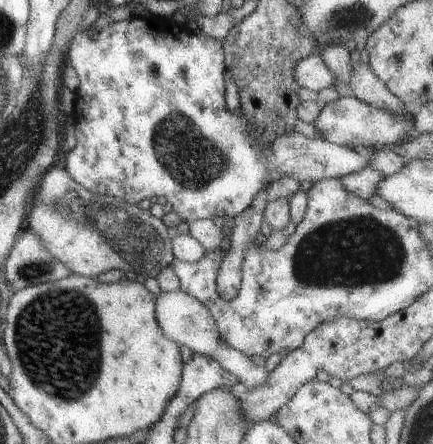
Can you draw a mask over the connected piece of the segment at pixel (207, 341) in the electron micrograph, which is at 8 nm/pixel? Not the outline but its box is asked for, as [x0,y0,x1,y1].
[155,288,270,390]

